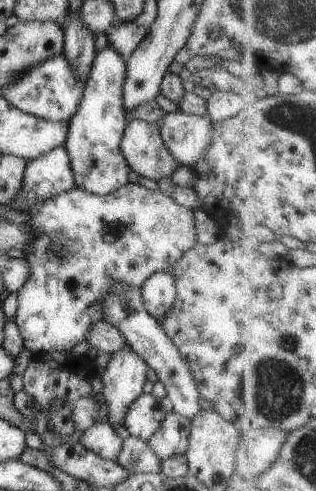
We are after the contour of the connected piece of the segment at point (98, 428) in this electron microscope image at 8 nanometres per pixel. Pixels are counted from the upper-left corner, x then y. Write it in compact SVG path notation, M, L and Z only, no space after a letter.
M98 420L81 432L79 443L99 458L114 461L121 450L122 440L109 423Z

